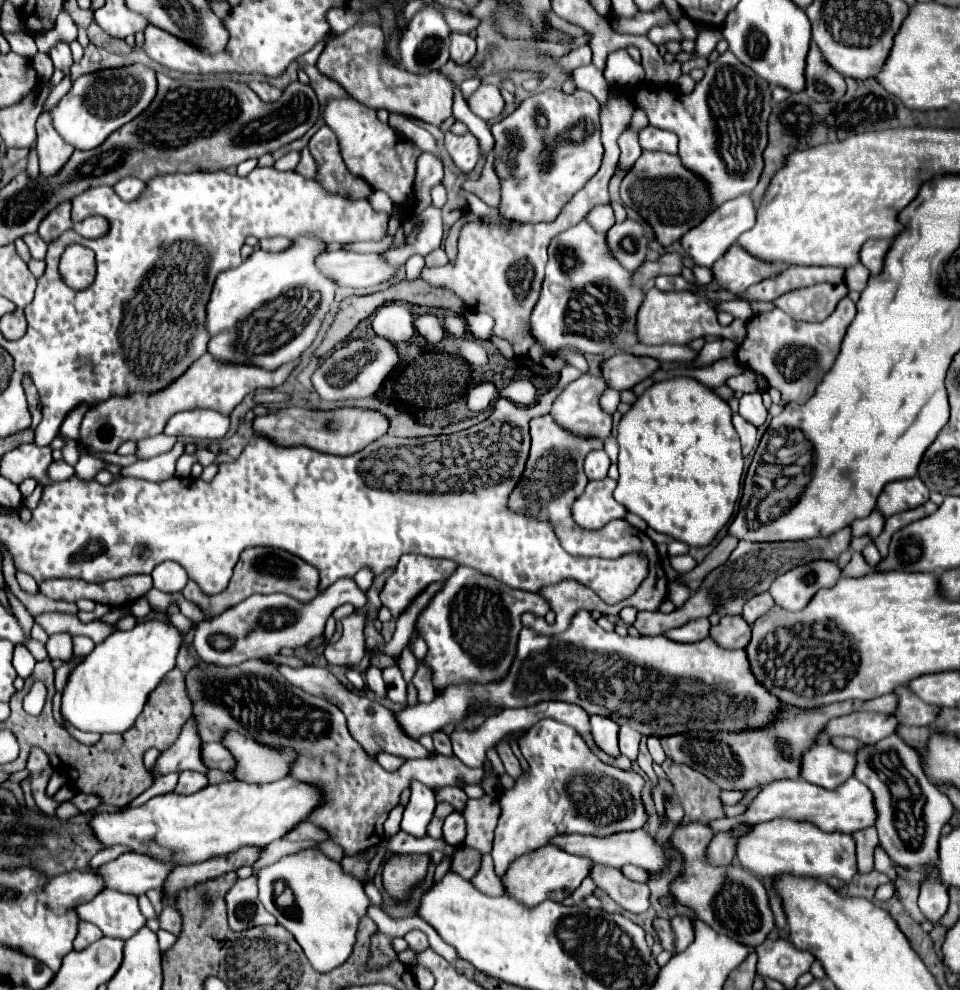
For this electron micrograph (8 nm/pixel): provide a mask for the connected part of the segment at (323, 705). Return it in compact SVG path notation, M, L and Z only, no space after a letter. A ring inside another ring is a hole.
M247 660L231 668L199 664L185 674L185 680L201 740L223 742L229 732L239 732L255 742L273 748L293 748L297 752L287 776L313 784L323 794L325 802L321 802L305 822L325 830L329 838L345 850L345 856L355 856L381 842L383 822L399 802L399 794L409 788L413 780L429 788L445 788L455 786L459 778L463 778L465 784L475 784L483 778L483 768L473 770L461 764L457 756L449 758L441 754L405 760L397 772L389 774L351 738L341 710L321 696L291 686L285 678L277 676L275 664L263 660Z

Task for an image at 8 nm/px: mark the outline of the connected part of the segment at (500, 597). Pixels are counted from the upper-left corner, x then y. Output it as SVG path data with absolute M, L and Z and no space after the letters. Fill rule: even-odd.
M457 566L453 576L433 596L433 600L429 602L429 606L421 612L417 620L417 630L429 646L425 662L433 670L435 688L443 688L445 684L459 684L465 680L489 682L489 680L497 680L505 676L515 656L517 636L521 632L521 614L532 612L537 616L545 617L547 610L549 610L549 604L543 598L539 598L539 594L509 588L507 584L501 584L499 580L485 576L469 566Z

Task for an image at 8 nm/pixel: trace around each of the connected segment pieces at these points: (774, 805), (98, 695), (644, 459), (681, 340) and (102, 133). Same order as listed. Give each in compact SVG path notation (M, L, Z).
M849 778L845 784L837 786L835 790L825 790L821 786L815 786L805 780L775 780L771 784L765 784L759 794L751 800L747 810L735 818L719 818L709 822L713 832L725 832L735 826L743 824L759 824L773 818L789 818L799 822L811 822L823 832L843 832L851 834L855 830L867 828L875 824L875 808L873 808L873 794L865 784L861 784L857 778Z
M145 620L133 630L113 632L71 670L63 688L63 718L83 732L125 732L133 726L161 678L175 668L179 646L181 632L165 620Z
M675 376L655 382L619 420L619 480L615 500L629 512L641 516L653 530L669 534L689 546L707 546L733 516L741 490L743 456L731 418L733 412L729 404L695 378Z
M651 286L645 292L643 304L637 310L637 338L641 344L647 346L661 346L661 344L689 344L695 338L707 338L707 336L721 336L735 342L741 342L745 338L745 322L733 320L729 326L721 326L717 322L717 312L711 304L707 304L705 296L693 294L693 292L661 292L655 286Z
M143 64L103 70L79 76L71 90L61 98L61 102L49 110L49 114L55 130L67 144L75 146L77 150L93 150L103 144L111 132L133 120L133 116L139 116L151 104L155 92L155 72Z

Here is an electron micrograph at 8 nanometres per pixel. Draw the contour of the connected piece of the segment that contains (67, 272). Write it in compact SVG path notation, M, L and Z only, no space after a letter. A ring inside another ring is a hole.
M71 244L63 252L59 272L67 286L87 288L95 278L95 254L81 244Z

